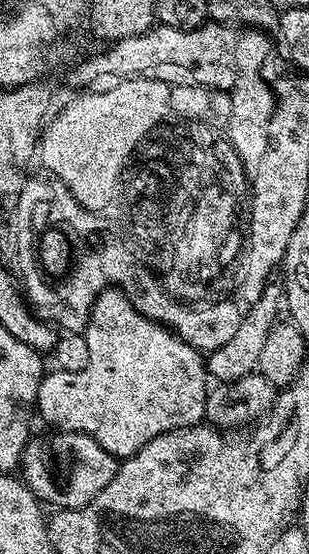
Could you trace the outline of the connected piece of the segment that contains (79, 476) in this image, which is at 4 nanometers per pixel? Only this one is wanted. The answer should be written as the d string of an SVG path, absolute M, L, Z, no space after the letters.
M50 431L47 437L31 436L20 462L20 480L29 487L39 502L58 509L83 509L116 475L119 458L100 447L83 433Z

